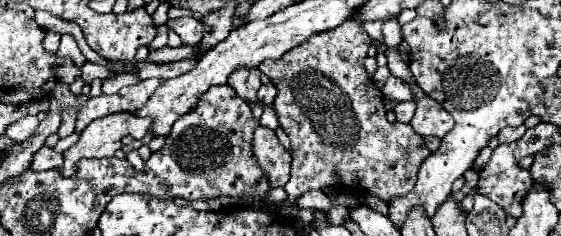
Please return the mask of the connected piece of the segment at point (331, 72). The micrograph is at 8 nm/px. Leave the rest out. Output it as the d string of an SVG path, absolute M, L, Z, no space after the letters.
M351 19L335 29L313 35L311 39L307 39L307 43L301 43L299 47L283 55L283 59L267 59L267 63L259 67L259 71L265 73L277 87L273 109L279 117L279 125L291 139L291 179L285 185L287 201L280 204L280 212L284 217L297 217L297 197L311 189L331 187L335 191L369 193L389 203L389 199L407 195L415 185L419 165L429 155L429 149L423 143L423 137L415 135L411 125L387 121L383 93L377 89L375 83L369 83L371 79L365 69L369 45L371 37L363 31L359 21Z

